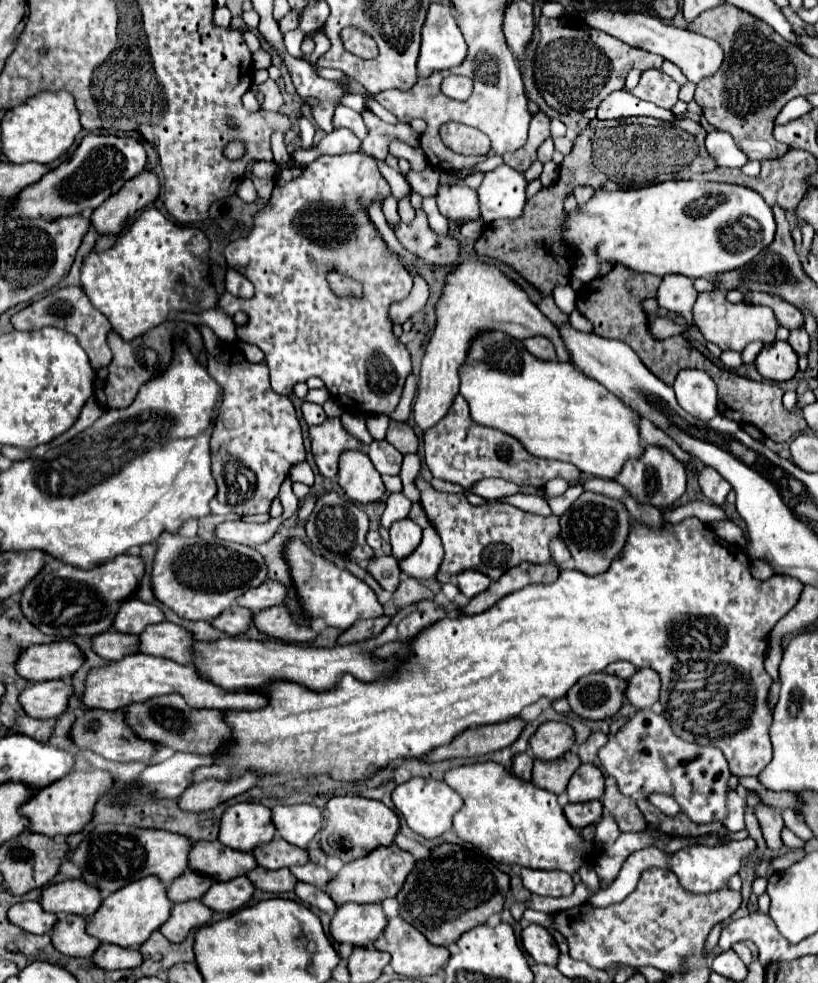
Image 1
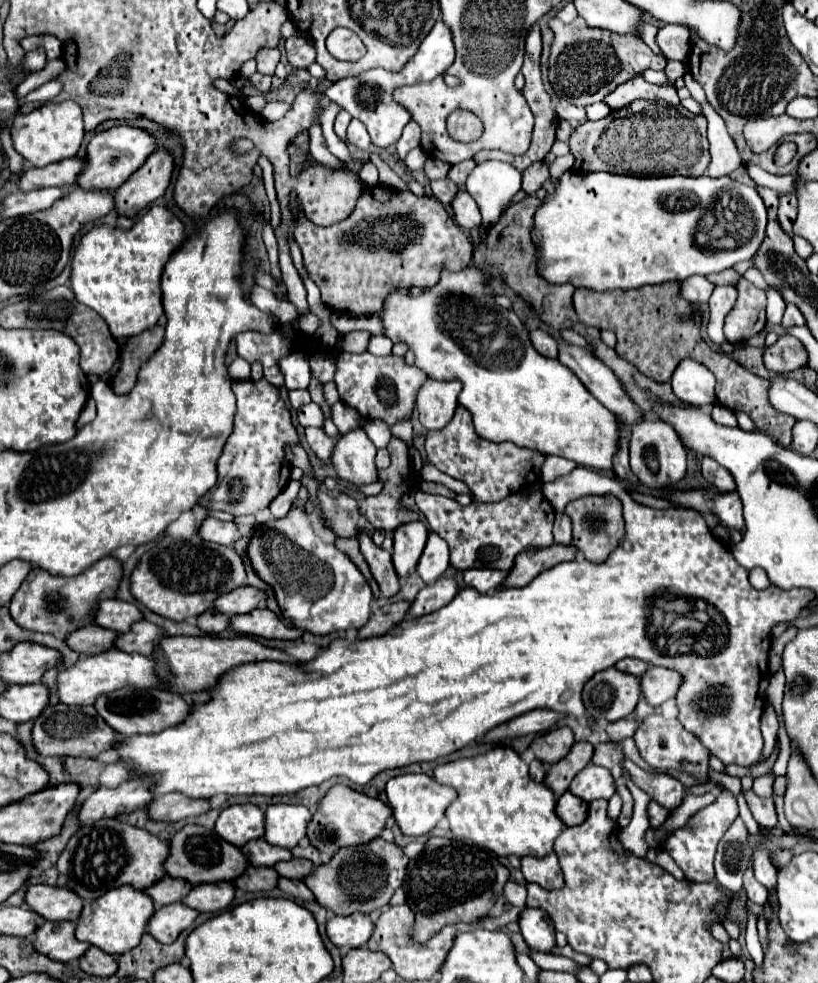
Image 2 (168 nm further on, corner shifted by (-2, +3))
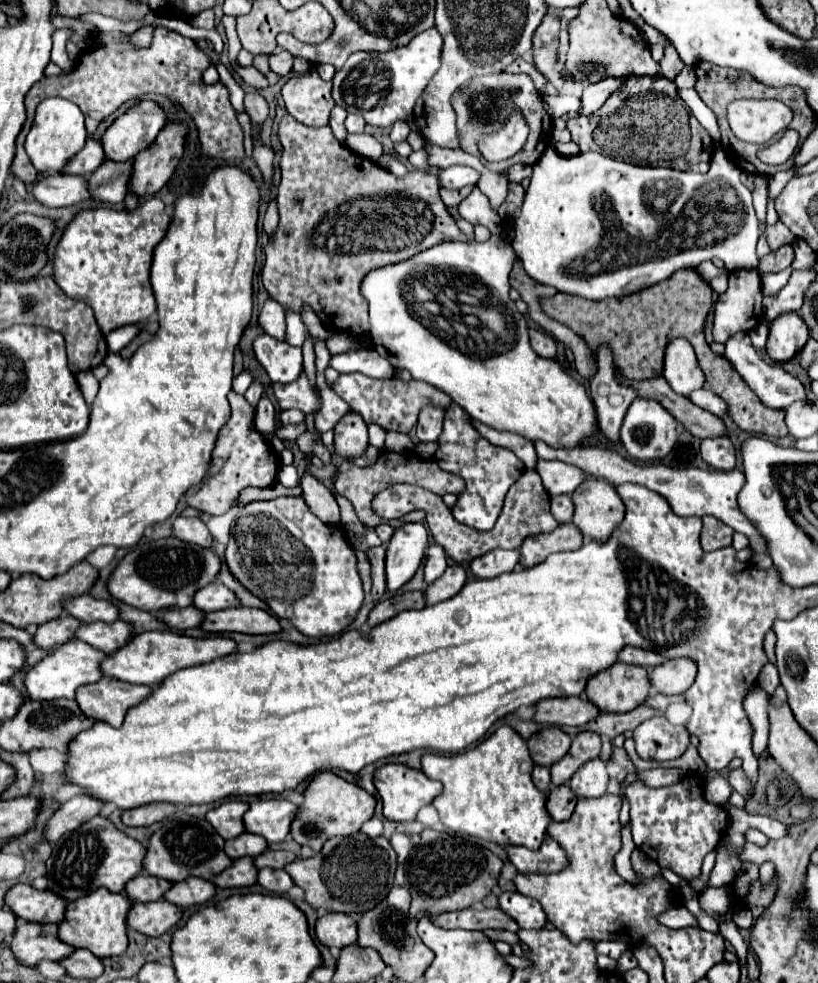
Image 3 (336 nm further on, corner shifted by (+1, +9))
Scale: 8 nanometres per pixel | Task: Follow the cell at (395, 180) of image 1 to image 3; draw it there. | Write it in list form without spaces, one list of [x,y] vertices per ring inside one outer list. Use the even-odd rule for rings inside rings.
[[[348,115],[346,117],[346,129],[348,129],[348,133],[362,133],[364,131],[364,119],[362,119],[362,115]]]

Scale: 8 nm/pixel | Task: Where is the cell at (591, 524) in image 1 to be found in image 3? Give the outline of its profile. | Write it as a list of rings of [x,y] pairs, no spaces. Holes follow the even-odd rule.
[[[588,479],[574,493],[572,523],[596,543],[606,543],[624,519],[624,503],[616,489],[602,479]]]

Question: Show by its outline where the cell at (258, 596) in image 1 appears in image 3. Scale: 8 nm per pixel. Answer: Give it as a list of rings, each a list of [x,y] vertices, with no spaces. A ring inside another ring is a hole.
[[[210,583],[204,589],[198,589],[194,595],[194,607],[206,613],[228,609],[232,605],[238,605],[238,597],[222,583]]]

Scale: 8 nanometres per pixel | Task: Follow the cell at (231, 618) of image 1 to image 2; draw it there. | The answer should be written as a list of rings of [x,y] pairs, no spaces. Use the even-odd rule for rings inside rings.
[[[213,611],[201,613],[195,621],[197,621],[197,627],[207,635],[219,635],[221,631],[225,631],[229,627],[229,617],[221,615],[221,613],[213,613]]]

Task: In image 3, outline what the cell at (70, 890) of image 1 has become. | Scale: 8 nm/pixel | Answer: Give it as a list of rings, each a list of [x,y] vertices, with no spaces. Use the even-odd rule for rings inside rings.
[[[18,883],[6,893],[6,905],[20,917],[32,923],[60,923],[66,913],[66,901],[50,889],[34,889],[32,885]]]

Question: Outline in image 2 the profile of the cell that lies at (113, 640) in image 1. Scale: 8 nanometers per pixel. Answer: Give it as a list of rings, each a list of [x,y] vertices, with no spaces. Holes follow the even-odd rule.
[[[85,625],[81,629],[75,629],[67,635],[65,643],[69,645],[69,649],[81,653],[81,655],[93,655],[93,653],[101,653],[109,647],[113,647],[113,641],[117,639],[117,633],[113,633],[111,629],[101,629],[99,625]]]

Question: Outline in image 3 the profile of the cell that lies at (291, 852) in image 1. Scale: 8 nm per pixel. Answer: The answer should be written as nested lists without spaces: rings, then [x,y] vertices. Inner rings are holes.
[[[242,833],[236,839],[226,841],[226,853],[232,859],[240,859],[240,857],[246,857],[246,855],[258,857],[266,849],[268,849],[266,839],[262,839],[262,837],[254,835],[254,833]]]

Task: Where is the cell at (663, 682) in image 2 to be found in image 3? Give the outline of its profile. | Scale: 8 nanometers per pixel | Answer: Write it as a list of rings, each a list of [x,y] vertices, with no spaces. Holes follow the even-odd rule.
[[[672,659],[650,669],[650,683],[662,695],[684,693],[696,677],[696,665],[690,659]]]

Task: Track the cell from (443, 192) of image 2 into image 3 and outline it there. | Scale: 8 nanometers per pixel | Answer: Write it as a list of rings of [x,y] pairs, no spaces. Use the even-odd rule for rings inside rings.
[[[440,187],[440,197],[446,205],[458,205],[470,191],[472,191],[472,187],[464,187],[458,191],[446,191],[446,187]]]

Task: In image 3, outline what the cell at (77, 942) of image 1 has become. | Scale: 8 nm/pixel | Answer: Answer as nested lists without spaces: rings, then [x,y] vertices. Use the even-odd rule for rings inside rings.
[[[20,923],[10,947],[16,955],[16,959],[22,965],[34,967],[38,961],[62,961],[66,959],[74,947],[66,947],[66,943],[60,943],[58,939],[58,925],[40,925],[40,923]]]

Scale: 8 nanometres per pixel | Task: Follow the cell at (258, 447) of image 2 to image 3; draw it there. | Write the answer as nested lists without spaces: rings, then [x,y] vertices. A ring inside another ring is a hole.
[[[230,391],[228,395],[232,417],[230,421],[220,429],[218,443],[212,457],[212,467],[204,481],[200,485],[194,485],[186,491],[184,499],[190,507],[196,507],[204,513],[222,515],[234,507],[238,507],[238,495],[246,487],[272,487],[278,481],[278,469],[280,459],[278,453],[266,443],[264,435],[254,429],[254,407],[244,399],[244,395],[238,395],[236,391]]]

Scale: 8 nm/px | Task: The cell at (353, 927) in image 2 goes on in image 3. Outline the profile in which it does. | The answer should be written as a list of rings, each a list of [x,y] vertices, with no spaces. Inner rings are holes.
[[[326,913],[316,923],[316,937],[326,947],[346,947],[358,939],[358,927],[346,913]]]

